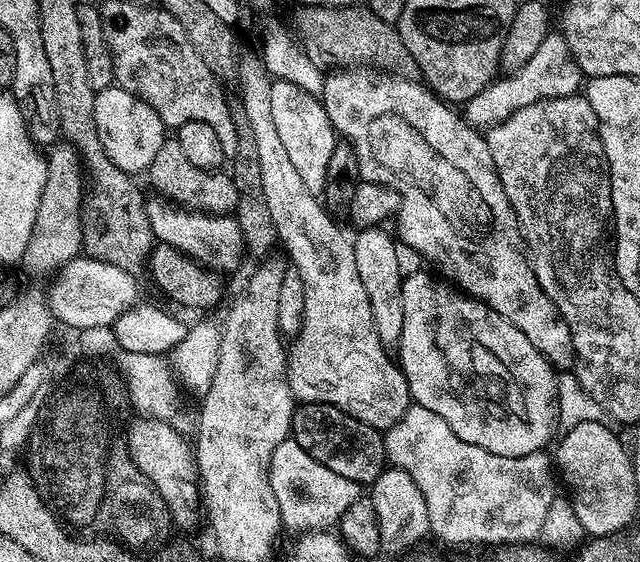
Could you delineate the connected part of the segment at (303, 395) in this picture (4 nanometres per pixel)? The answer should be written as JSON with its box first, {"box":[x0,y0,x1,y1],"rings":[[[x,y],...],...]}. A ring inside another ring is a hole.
{"box":[240,71,409,430],"rings":[[[246,71],[245,94],[240,97],[241,104],[247,110],[247,118],[251,122],[251,130],[255,134],[255,143],[259,150],[260,174],[263,174],[263,196],[267,198],[267,210],[271,210],[271,218],[275,222],[275,230],[279,234],[285,232],[301,232],[301,281],[305,284],[305,321],[300,336],[292,343],[287,352],[289,365],[289,385],[293,391],[294,401],[301,404],[325,403],[339,407],[359,422],[380,430],[387,430],[403,418],[409,407],[409,387],[394,357],[387,353],[375,330],[375,322],[371,318],[371,302],[367,302],[367,290],[363,290],[363,282],[359,282],[359,270],[355,266],[355,250],[353,236],[345,233],[336,224],[334,217],[327,211],[324,203],[307,190],[303,178],[295,171],[291,157],[283,147],[283,141],[275,130],[275,121],[271,118],[271,80],[264,71]]]}

